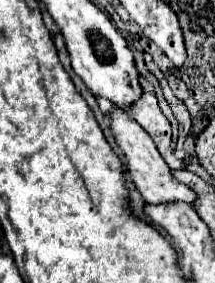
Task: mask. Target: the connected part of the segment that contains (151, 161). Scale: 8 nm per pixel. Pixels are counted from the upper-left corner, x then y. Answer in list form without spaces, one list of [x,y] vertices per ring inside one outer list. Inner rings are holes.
[[[113,106],[111,112],[109,112],[109,122],[111,122],[115,142],[127,158],[127,174],[129,174],[131,182],[135,184],[135,188],[141,192],[145,202],[149,202],[149,204],[161,204],[161,202],[173,202],[173,200],[181,200],[181,202],[187,202],[187,204],[193,202],[195,194],[185,184],[177,182],[171,176],[171,168],[161,158],[151,136],[135,120],[131,120],[131,116],[125,110]]]

